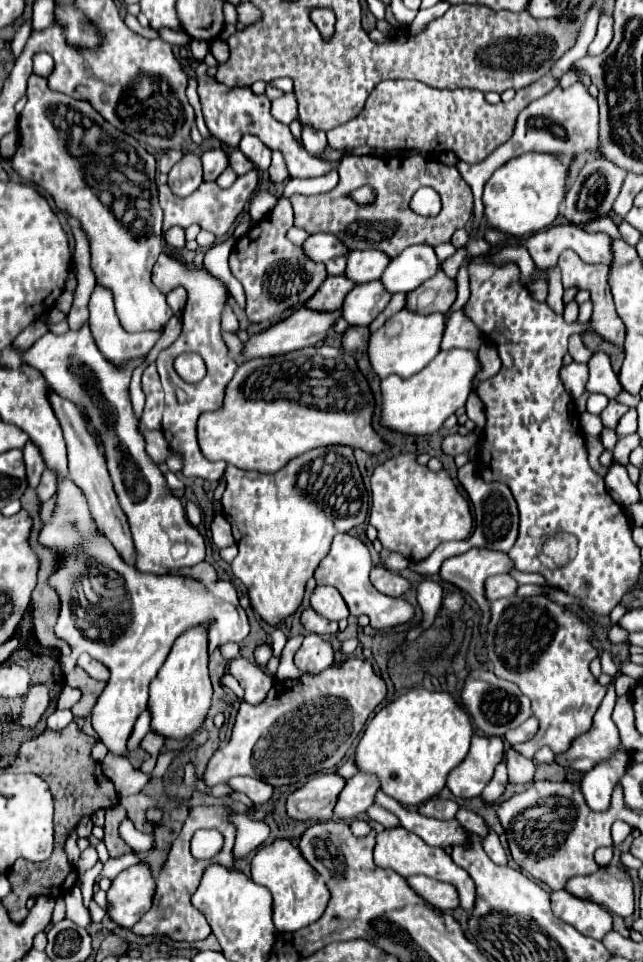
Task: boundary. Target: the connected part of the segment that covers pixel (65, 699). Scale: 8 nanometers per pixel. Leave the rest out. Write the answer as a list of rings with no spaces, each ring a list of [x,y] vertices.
[[[64,686],[60,692],[60,698],[58,698],[58,708],[72,708],[78,700],[80,700],[80,690]]]

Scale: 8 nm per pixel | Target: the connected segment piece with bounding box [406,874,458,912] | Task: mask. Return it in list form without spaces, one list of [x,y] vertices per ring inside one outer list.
[[[410,876],[406,878],[408,886],[422,896],[430,906],[434,906],[436,910],[452,910],[458,906],[458,894],[456,888],[452,884],[434,880],[434,878],[426,878],[426,876]]]

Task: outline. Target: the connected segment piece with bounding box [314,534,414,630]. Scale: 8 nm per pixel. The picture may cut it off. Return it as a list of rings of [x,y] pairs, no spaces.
[[[336,534],[328,556],[318,564],[314,578],[316,578],[318,586],[324,586],[324,584],[334,586],[342,594],[342,598],[346,600],[350,614],[354,614],[354,616],[366,614],[370,618],[372,628],[376,628],[376,630],[388,630],[392,626],[400,626],[400,624],[410,622],[414,616],[414,608],[402,598],[390,598],[390,596],[380,594],[368,578],[370,568],[372,568],[372,560],[370,560],[368,548],[356,536]]]

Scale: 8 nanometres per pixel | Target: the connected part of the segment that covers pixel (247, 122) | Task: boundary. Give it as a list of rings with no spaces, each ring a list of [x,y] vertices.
[[[204,62],[196,66],[196,82],[198,82],[198,96],[200,96],[200,104],[202,104],[202,114],[204,114],[206,126],[212,132],[212,136],[216,136],[224,146],[236,148],[244,134],[254,134],[268,148],[272,148],[272,150],[276,148],[276,150],[282,152],[284,162],[288,166],[288,172],[294,178],[312,178],[312,176],[328,174],[330,170],[338,168],[338,162],[322,160],[322,158],[312,156],[312,154],[308,154],[304,150],[302,142],[292,136],[290,128],[284,126],[282,122],[278,122],[270,114],[270,100],[268,100],[266,94],[254,94],[248,86],[244,86],[244,88],[238,88],[238,86],[230,88],[226,84],[220,84],[216,78],[206,74],[206,64]]]

